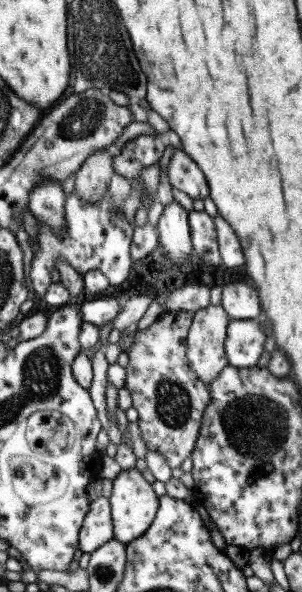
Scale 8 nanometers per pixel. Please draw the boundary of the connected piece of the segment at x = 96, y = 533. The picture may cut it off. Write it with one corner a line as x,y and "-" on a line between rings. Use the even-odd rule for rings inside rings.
98,497
89,504
84,515
77,540
81,552
92,552
113,538
113,526
109,511
109,499

